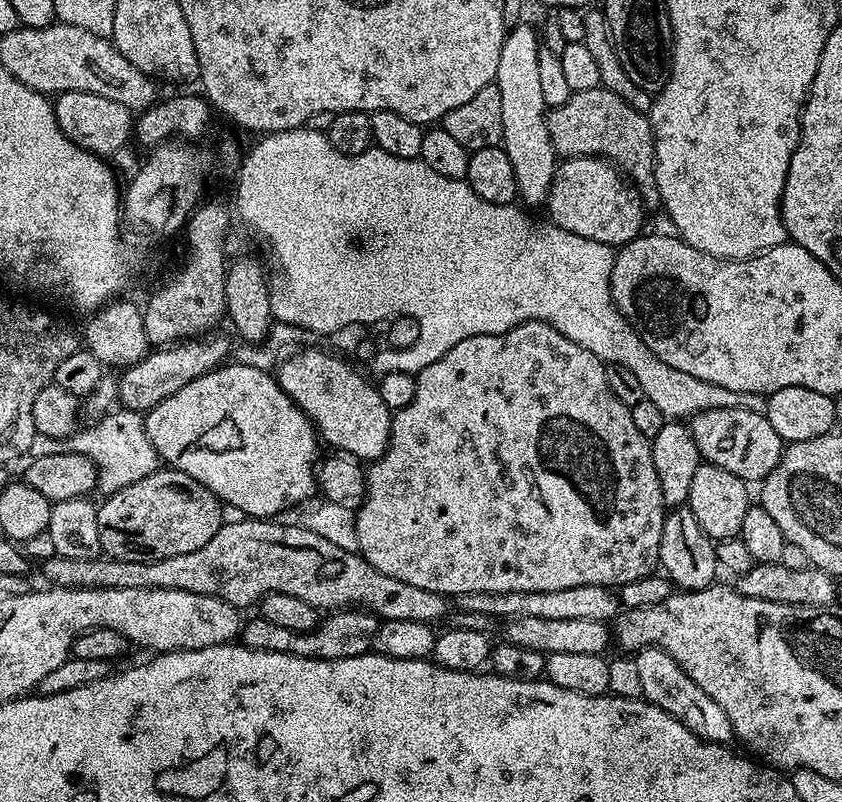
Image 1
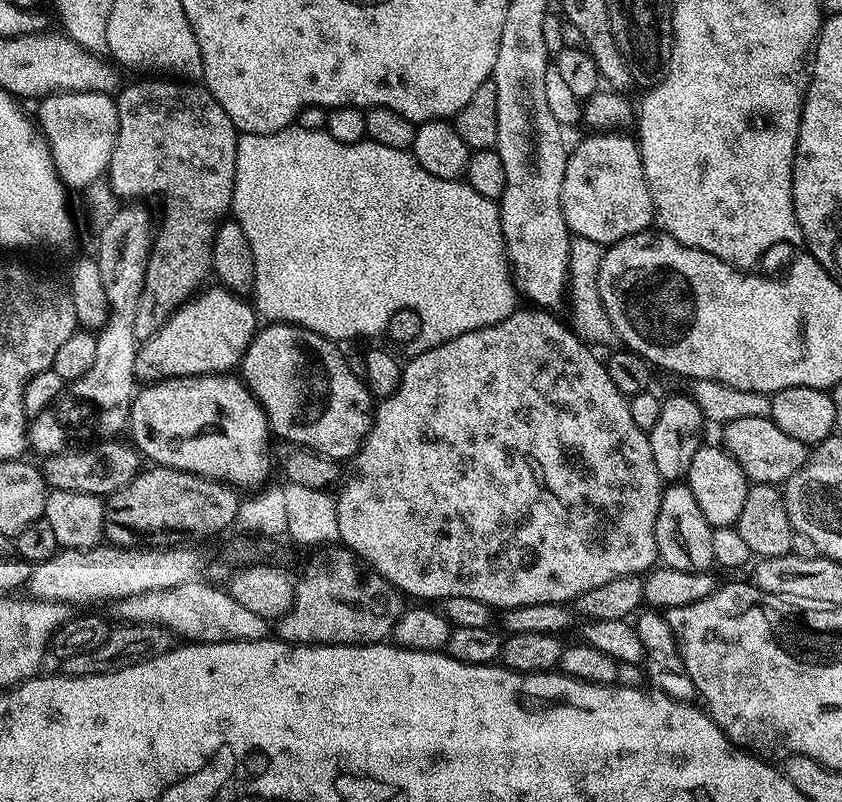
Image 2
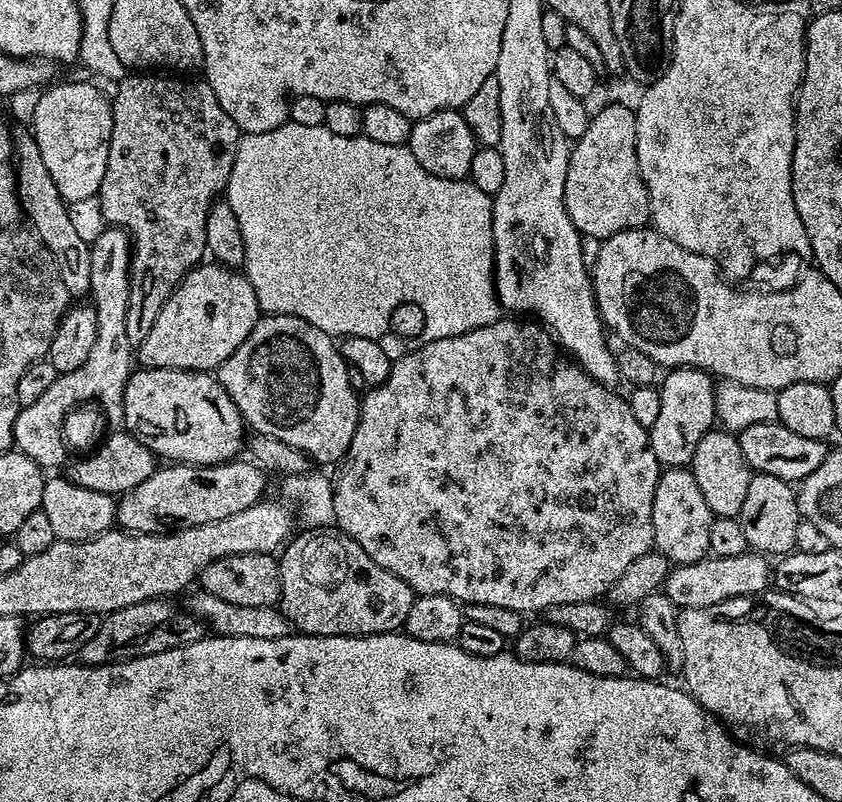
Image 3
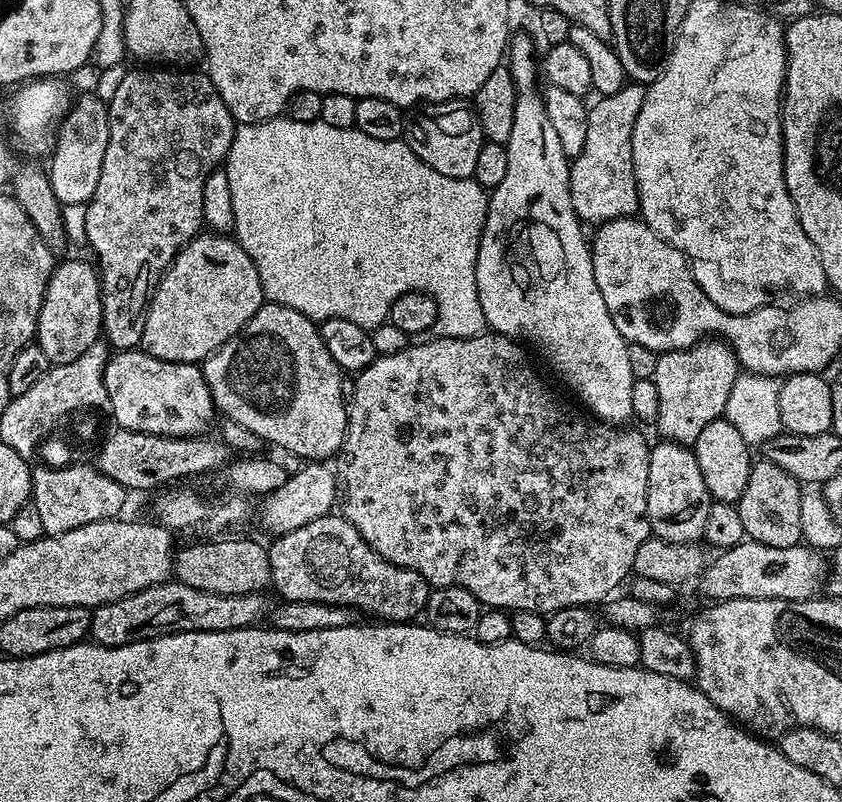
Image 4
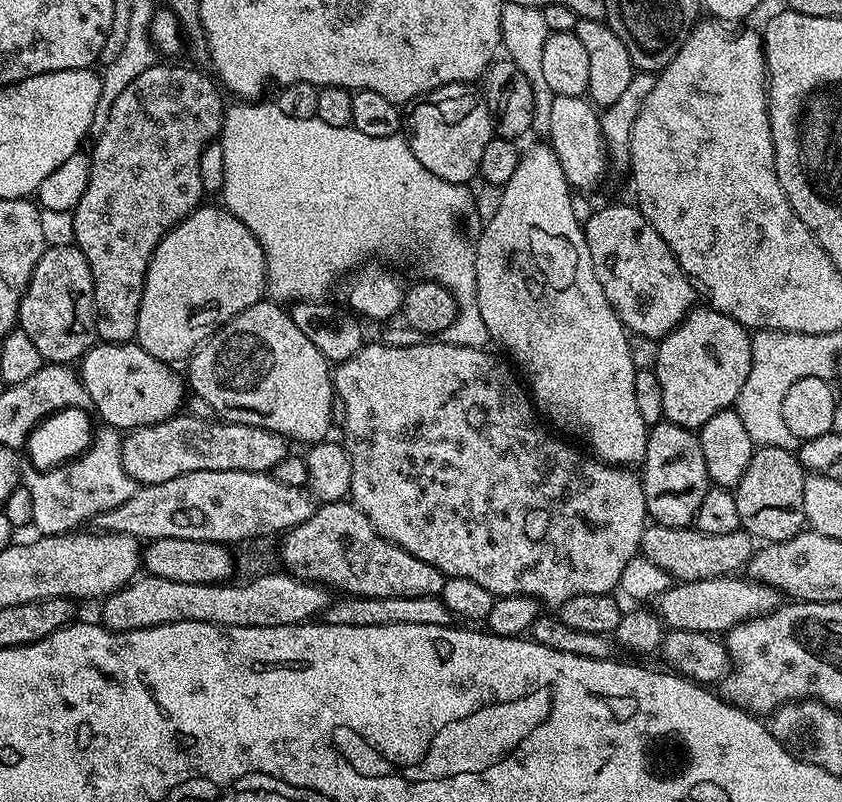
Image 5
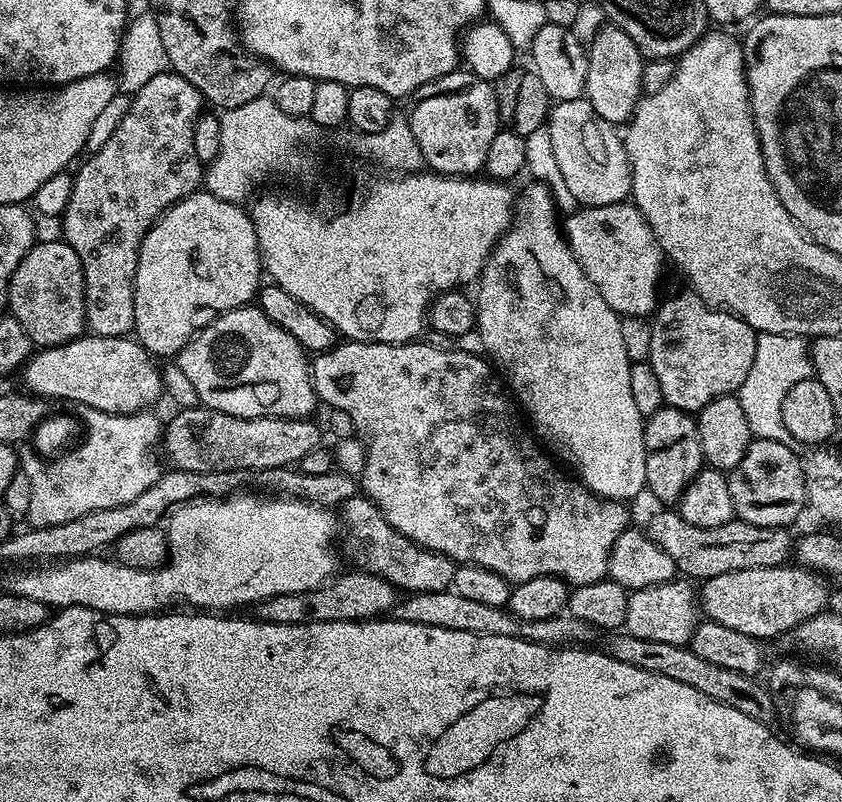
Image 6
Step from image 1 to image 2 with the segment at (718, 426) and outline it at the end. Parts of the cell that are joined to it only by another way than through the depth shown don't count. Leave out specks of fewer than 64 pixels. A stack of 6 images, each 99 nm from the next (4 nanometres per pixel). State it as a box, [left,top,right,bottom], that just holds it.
[722,416,810,485]

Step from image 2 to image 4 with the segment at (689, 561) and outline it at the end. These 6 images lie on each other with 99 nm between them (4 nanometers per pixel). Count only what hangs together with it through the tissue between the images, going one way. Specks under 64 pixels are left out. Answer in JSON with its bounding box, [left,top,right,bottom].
[646,439,713,544]

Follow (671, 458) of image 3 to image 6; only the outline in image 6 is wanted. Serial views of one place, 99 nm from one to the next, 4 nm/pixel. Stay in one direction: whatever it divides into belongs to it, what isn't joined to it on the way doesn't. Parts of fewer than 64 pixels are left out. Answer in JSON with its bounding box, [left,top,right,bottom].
[647,290,758,414]

